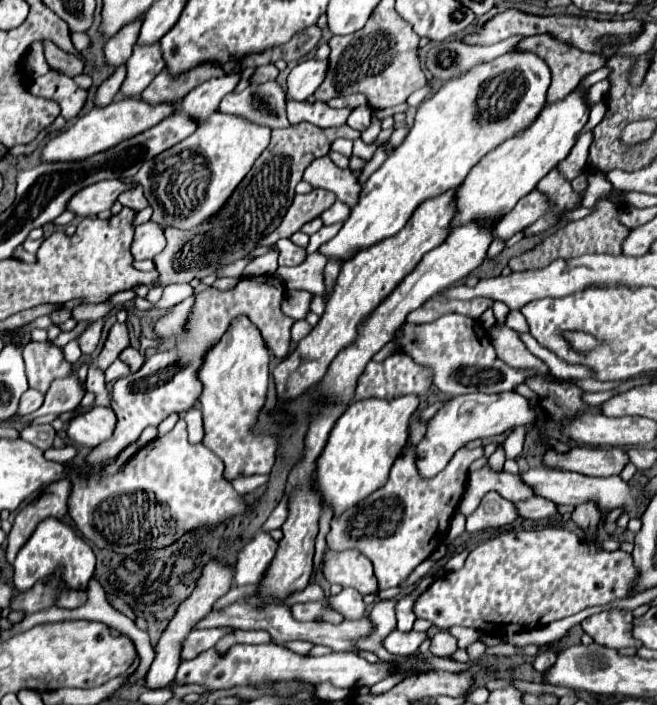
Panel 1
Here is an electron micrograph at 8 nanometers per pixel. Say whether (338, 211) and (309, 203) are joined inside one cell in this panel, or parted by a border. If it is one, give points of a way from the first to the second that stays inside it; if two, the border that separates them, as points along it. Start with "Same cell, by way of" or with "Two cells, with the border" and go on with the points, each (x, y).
Two cells, with the border (320, 217), (322, 215), (322, 212), (325, 212), (328, 208), (330, 208), (330, 206), (332, 206), (332, 204), (334, 204), (334, 202), (337, 199)

